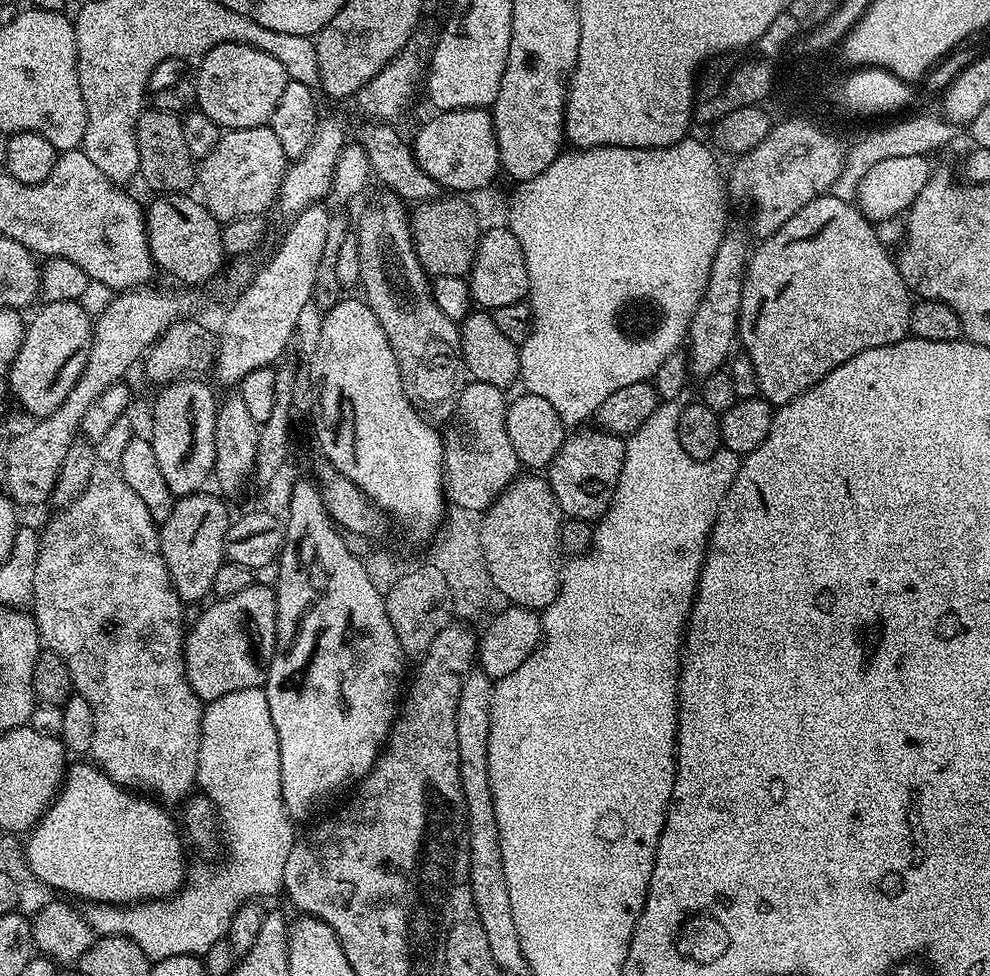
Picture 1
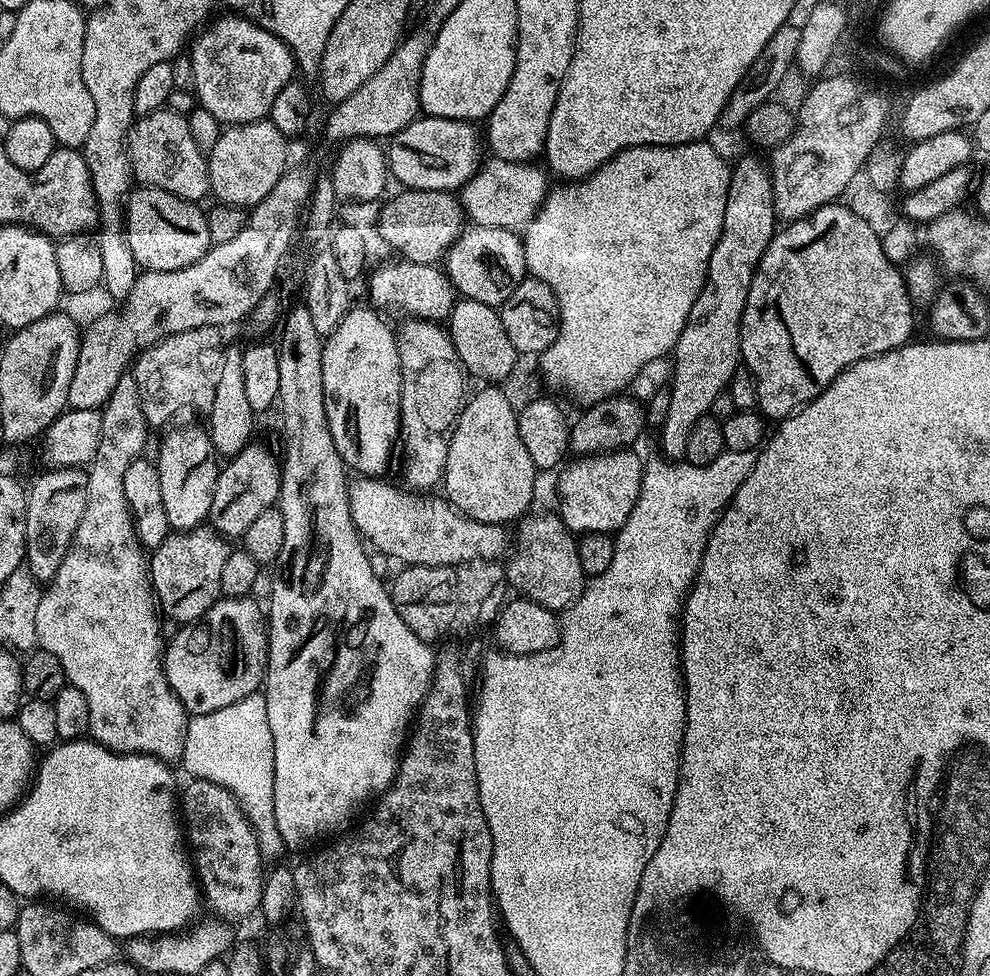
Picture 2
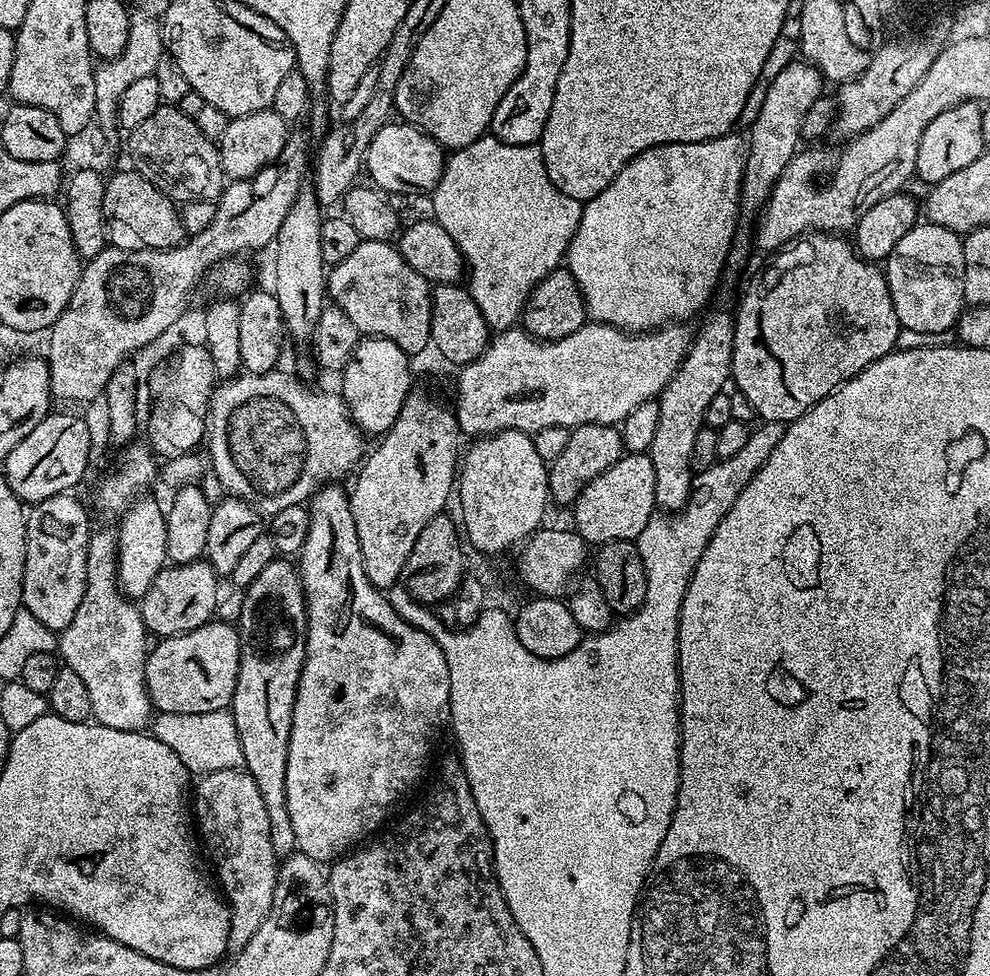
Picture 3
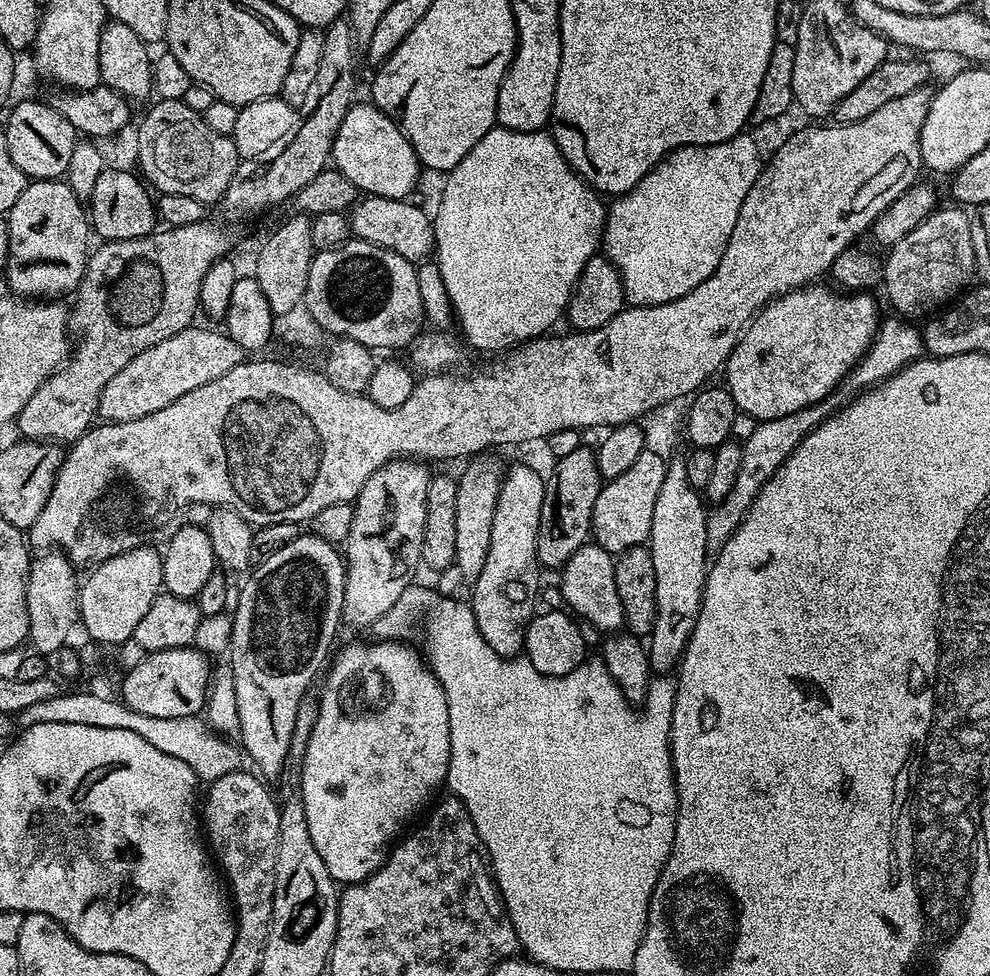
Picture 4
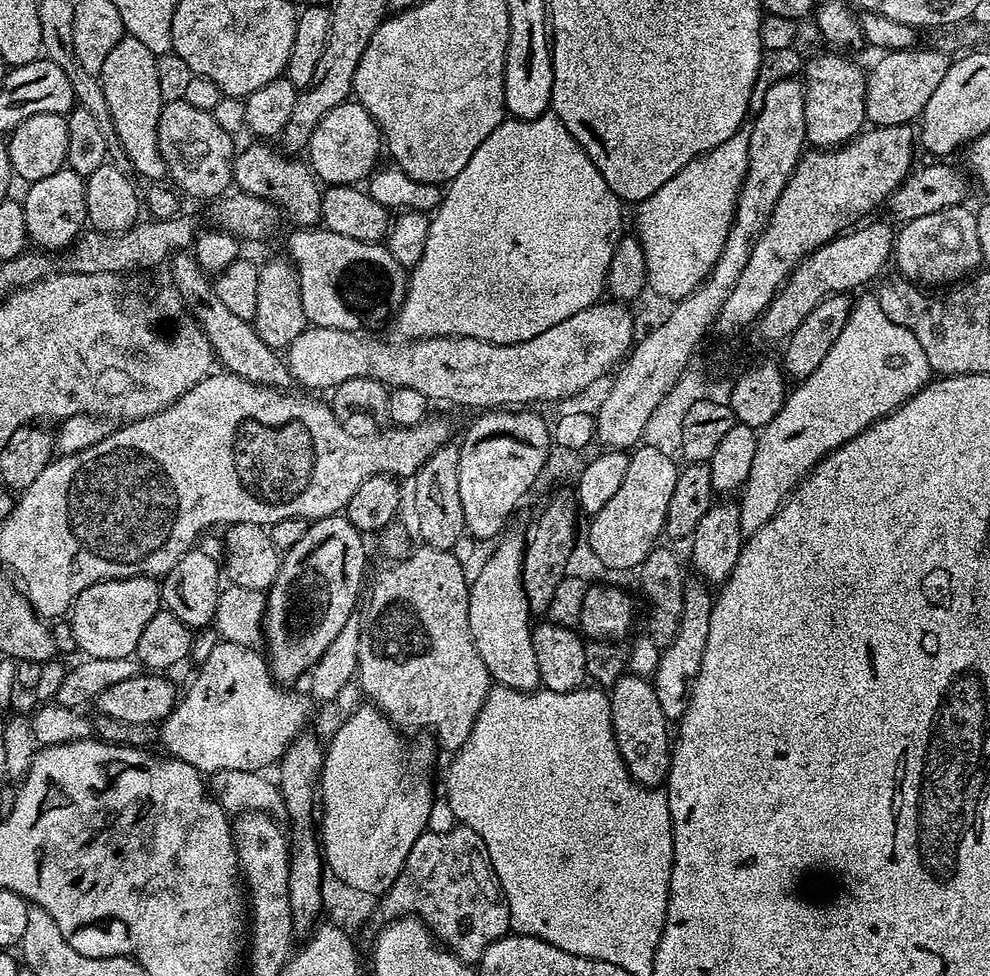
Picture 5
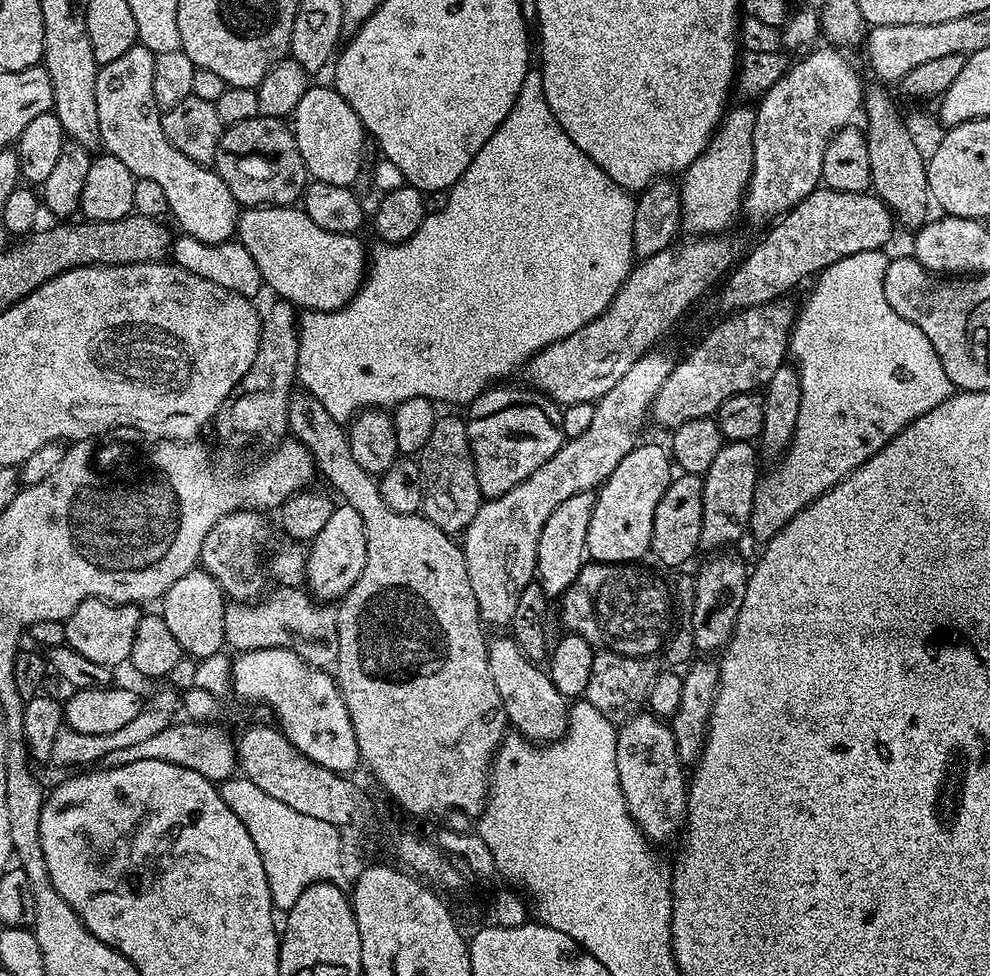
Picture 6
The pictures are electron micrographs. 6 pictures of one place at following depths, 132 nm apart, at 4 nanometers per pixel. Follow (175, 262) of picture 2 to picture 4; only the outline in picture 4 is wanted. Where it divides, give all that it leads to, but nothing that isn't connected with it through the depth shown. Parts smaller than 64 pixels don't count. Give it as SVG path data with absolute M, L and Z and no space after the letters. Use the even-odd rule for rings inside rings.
M105 167L104 172L98 174L98 182L86 201L86 208L90 213L91 231L95 235L97 232L101 241L142 238L150 235L157 227L158 213L153 193L146 187L145 181L133 172Z

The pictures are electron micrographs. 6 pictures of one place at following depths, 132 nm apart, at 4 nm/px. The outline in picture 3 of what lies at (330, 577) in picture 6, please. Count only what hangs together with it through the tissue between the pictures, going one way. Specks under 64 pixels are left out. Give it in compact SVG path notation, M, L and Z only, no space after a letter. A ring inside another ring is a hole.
M288 558L270 562L270 566L266 566L266 570L262 570L262 574L258 574L252 585L243 591L244 601L238 621L240 665L230 711L242 746L243 767L254 778L254 782L258 782L258 794L262 794L262 802L266 802L266 814L270 814L270 846L274 846L277 858L283 858L297 851L294 826L290 823L290 810L286 806L287 754L296 687L304 666L305 592L297 565Z

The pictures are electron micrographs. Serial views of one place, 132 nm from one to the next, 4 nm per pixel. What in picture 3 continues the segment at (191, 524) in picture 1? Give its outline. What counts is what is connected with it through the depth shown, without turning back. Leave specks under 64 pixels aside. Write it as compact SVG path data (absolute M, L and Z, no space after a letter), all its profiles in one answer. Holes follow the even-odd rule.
M207 559L189 564L169 563L154 578L150 590L139 601L140 617L153 637L181 636L198 626L209 623L216 616L218 597L222 589L216 585L218 575Z

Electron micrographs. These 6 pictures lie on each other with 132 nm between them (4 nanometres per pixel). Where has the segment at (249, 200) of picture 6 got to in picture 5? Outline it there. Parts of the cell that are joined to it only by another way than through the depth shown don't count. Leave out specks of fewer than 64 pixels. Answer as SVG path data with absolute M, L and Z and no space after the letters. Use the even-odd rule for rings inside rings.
M252 142L249 148L244 148L235 153L232 161L232 179L235 187L242 192L248 192L251 196L257 196L263 200L271 199L277 205L282 206L283 215L297 229L315 228L320 224L322 214L321 185L317 177L311 171L292 172L289 176L284 176L281 180L276 180L272 184L272 193L268 193L268 168L284 168L288 164L289 157L283 151L271 148L268 142Z

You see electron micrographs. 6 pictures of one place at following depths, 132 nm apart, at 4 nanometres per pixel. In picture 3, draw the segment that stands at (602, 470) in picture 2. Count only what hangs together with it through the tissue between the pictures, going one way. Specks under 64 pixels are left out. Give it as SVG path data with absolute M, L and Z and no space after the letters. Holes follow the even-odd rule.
M633 452L620 457L614 466L610 466L598 478L594 478L580 491L580 496L571 509L576 519L574 531L589 546L599 546L615 540L635 542L646 530L646 522L657 511L654 494L654 462L651 455Z

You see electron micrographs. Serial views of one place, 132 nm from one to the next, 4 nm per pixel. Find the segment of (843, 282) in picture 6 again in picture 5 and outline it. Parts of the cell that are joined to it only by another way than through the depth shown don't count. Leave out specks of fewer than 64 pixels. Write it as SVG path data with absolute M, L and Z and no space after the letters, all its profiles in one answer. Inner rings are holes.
M868 294L868 296L862 297L861 300L857 299L853 303L852 313L846 322L846 326L842 326L842 332L838 334L838 342L834 342L834 346L830 346L830 354L826 354L826 358L822 358L818 370L814 370L814 374L810 374L805 380L799 381L795 385L796 389L793 392L791 389L785 395L784 405L780 407L778 414L774 414L774 418L765 428L759 429L758 450L754 450L754 463L750 465L750 474L746 478L743 488L738 493L740 517L742 518L742 534L745 538L753 536L759 528L766 526L766 522L770 522L770 518L774 518L774 514L784 505L785 500L792 495L797 484L816 467L816 463L819 460L823 460L835 448L842 446L862 430L866 430L875 420L880 420L884 416L891 414L896 408L901 408L911 396L923 390L924 385L929 383L932 375L932 367L926 362L926 353L922 351L918 338L914 338L914 334L910 334L910 330L906 330L906 326L898 326L898 322L890 322L890 318L886 318L886 314L882 314L882 306L877 302L875 295Z

